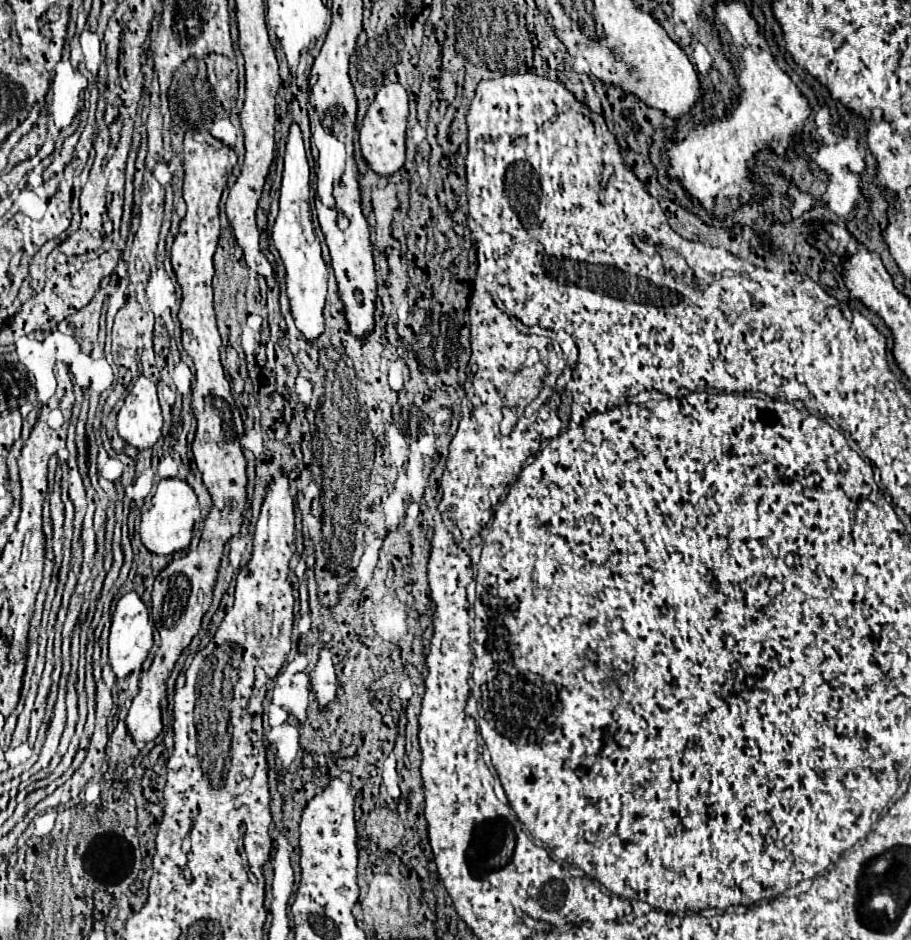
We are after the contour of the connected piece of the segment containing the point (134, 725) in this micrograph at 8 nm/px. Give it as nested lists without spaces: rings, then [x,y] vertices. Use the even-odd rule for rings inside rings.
[[[188,130],[184,136],[184,202],[186,216],[180,222],[180,232],[174,238],[170,258],[176,280],[182,288],[182,304],[178,320],[182,326],[182,346],[194,362],[196,386],[192,390],[192,410],[198,422],[192,442],[194,462],[202,474],[204,486],[212,496],[212,510],[204,520],[202,538],[196,550],[172,560],[156,578],[152,590],[152,618],[160,632],[160,648],[152,660],[148,674],[140,680],[140,692],[132,700],[126,716],[126,728],[134,742],[150,742],[162,732],[160,702],[166,698],[166,680],[180,658],[182,650],[200,630],[200,620],[212,604],[212,590],[224,552],[224,544],[240,532],[242,512],[246,506],[246,458],[240,448],[244,424],[230,394],[230,384],[224,378],[220,364],[220,334],[212,306],[212,256],[218,246],[220,222],[218,202],[228,178],[237,163],[236,152],[216,140],[210,132]]]

